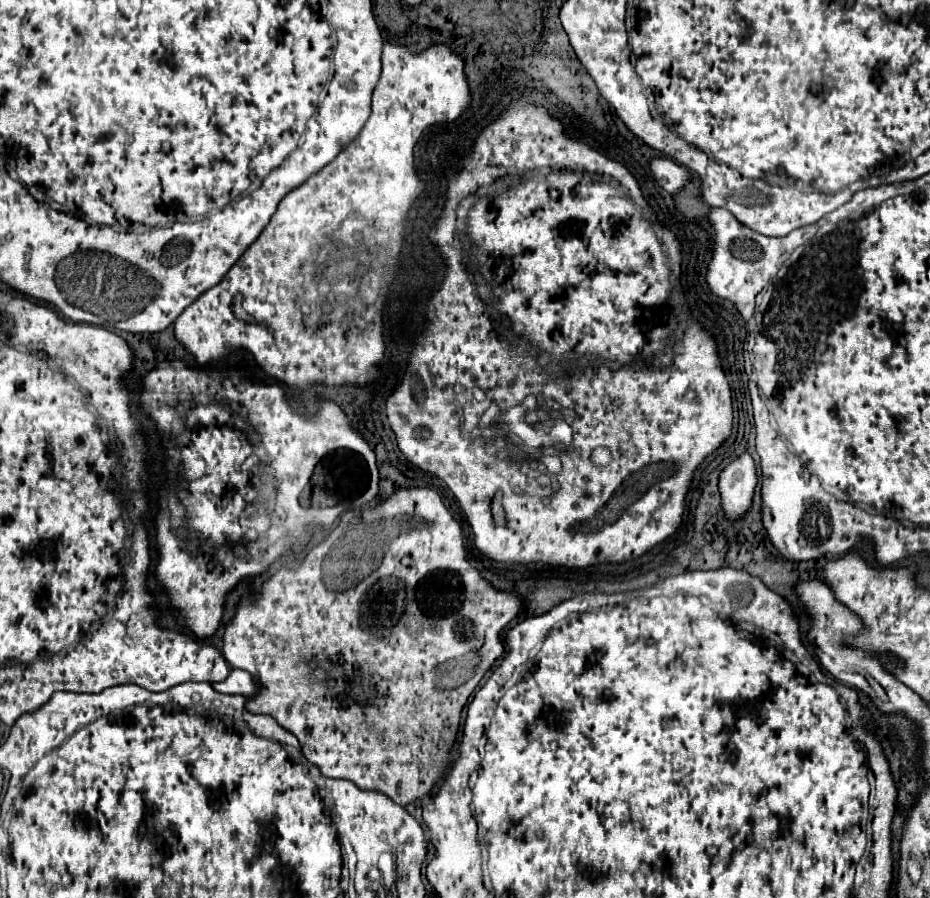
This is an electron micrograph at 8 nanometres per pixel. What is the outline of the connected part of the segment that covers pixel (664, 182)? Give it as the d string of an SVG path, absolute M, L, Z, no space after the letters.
M667 156L651 158L649 168L651 168L657 184L661 188L665 188L669 194L677 194L689 180L689 172Z

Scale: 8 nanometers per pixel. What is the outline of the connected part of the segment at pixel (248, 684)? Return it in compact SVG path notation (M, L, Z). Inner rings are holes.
M235 668L229 672L229 676L221 684L211 684L211 686L223 694L243 694L243 696L255 694L255 682L251 674L245 670L235 670Z

